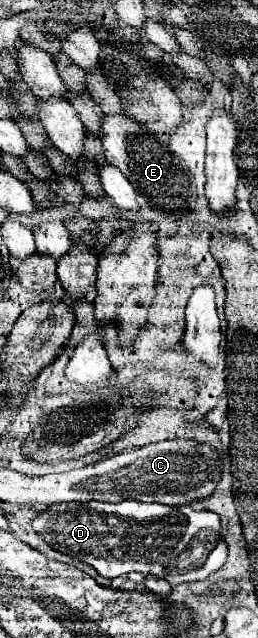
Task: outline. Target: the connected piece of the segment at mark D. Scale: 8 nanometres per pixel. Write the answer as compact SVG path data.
M61 502L49 506L31 520L31 528L41 534L53 550L93 566L103 578L143 572L155 574L171 586L205 580L225 564L227 542L219 532L219 524L221 520L213 512L141 502Z

